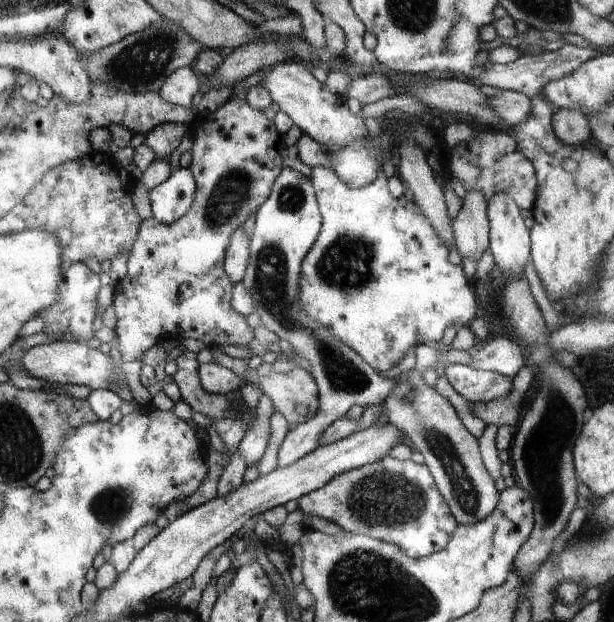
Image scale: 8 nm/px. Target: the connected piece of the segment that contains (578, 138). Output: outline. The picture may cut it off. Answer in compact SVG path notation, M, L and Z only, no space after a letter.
M558 108L554 112L556 136L564 144L578 145L590 138L590 126L581 108Z

